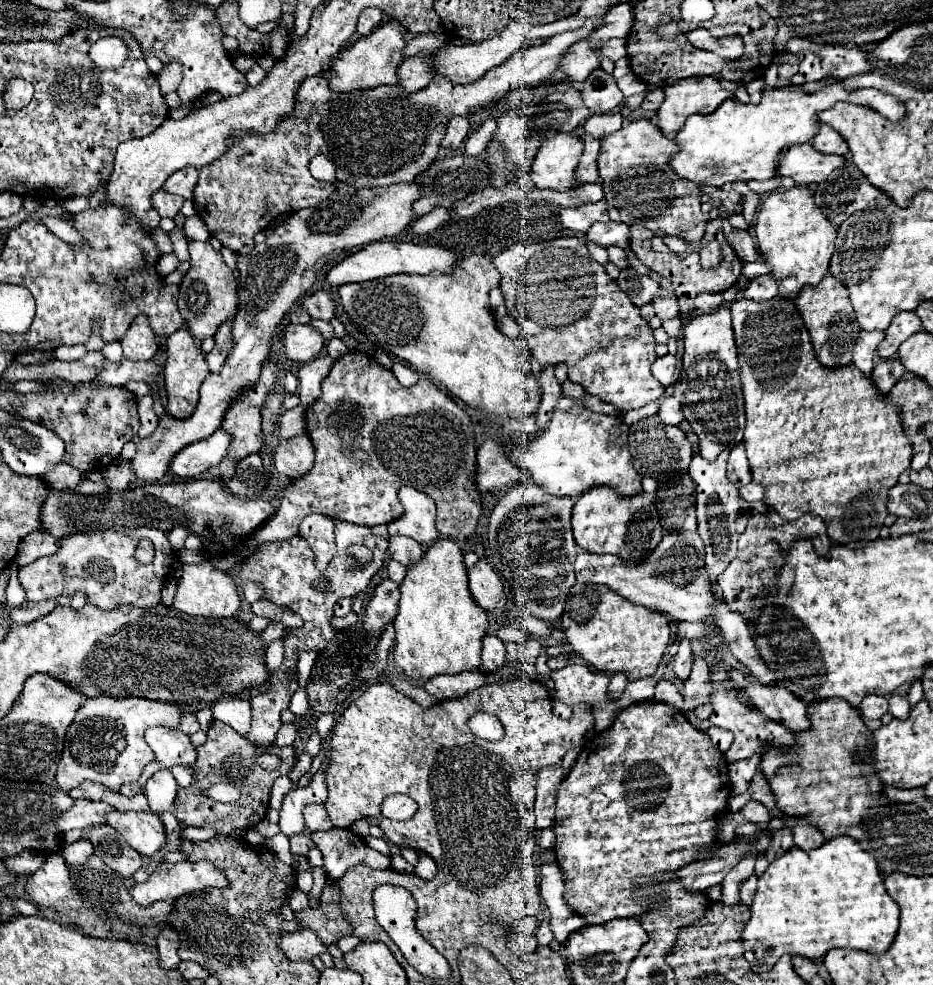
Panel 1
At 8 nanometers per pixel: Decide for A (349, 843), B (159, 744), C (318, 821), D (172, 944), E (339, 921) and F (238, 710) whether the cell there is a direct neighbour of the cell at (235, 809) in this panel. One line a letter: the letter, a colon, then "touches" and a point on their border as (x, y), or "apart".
A: apart
B: touches (195, 762)
C: apart
D: apart
E: apart
F: touches (230, 727)

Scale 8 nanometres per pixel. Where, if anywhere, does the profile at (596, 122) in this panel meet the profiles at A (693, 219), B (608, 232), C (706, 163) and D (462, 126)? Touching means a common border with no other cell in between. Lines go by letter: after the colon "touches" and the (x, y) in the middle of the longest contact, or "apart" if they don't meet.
A: touches (613, 131)
B: apart
C: apart
D: apart

